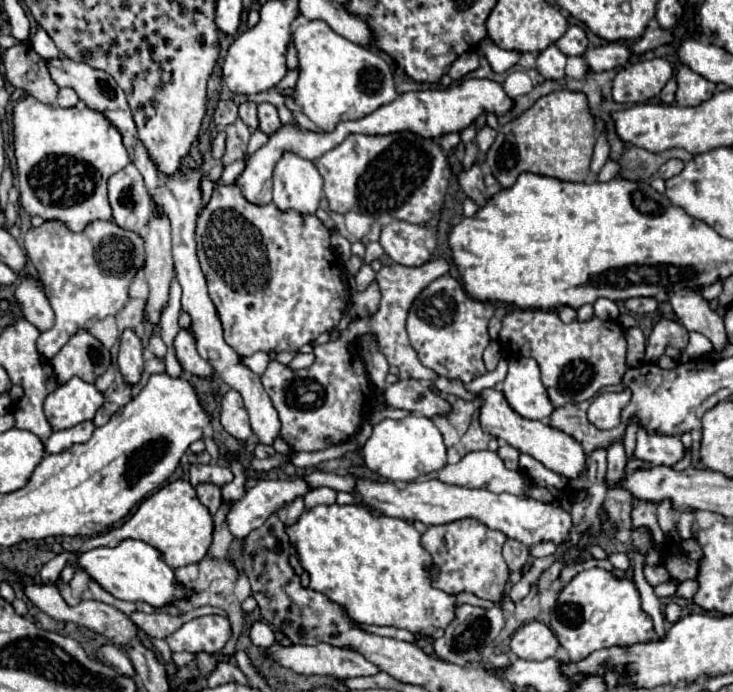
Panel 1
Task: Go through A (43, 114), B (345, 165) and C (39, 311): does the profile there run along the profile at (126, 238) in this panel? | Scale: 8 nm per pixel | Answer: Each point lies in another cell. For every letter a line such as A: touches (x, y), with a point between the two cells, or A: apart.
A: touches (73, 229)
B: apart
C: touches (48, 301)

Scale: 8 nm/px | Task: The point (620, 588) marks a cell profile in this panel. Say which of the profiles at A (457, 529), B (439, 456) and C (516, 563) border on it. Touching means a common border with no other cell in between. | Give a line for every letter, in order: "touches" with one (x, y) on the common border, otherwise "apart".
A: apart
B: apart
C: apart

